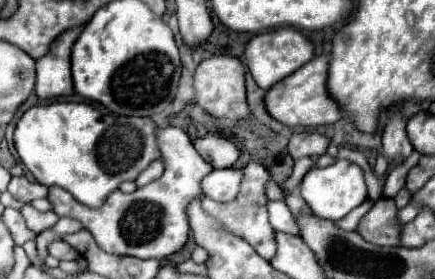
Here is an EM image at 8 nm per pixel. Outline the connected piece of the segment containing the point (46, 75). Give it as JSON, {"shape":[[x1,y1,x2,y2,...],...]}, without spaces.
{"shape":[[82,28,60,34,52,42,50,52,36,60,36,96,40,100,70,96,74,92,70,78,70,48,80,32]]}

